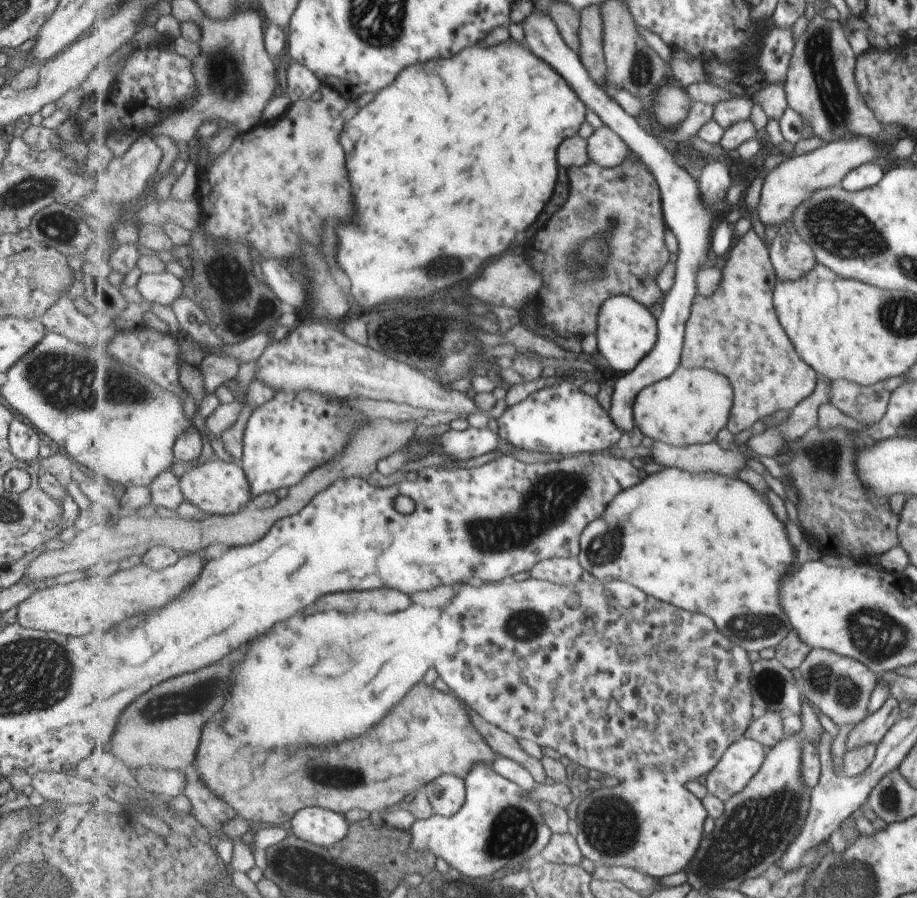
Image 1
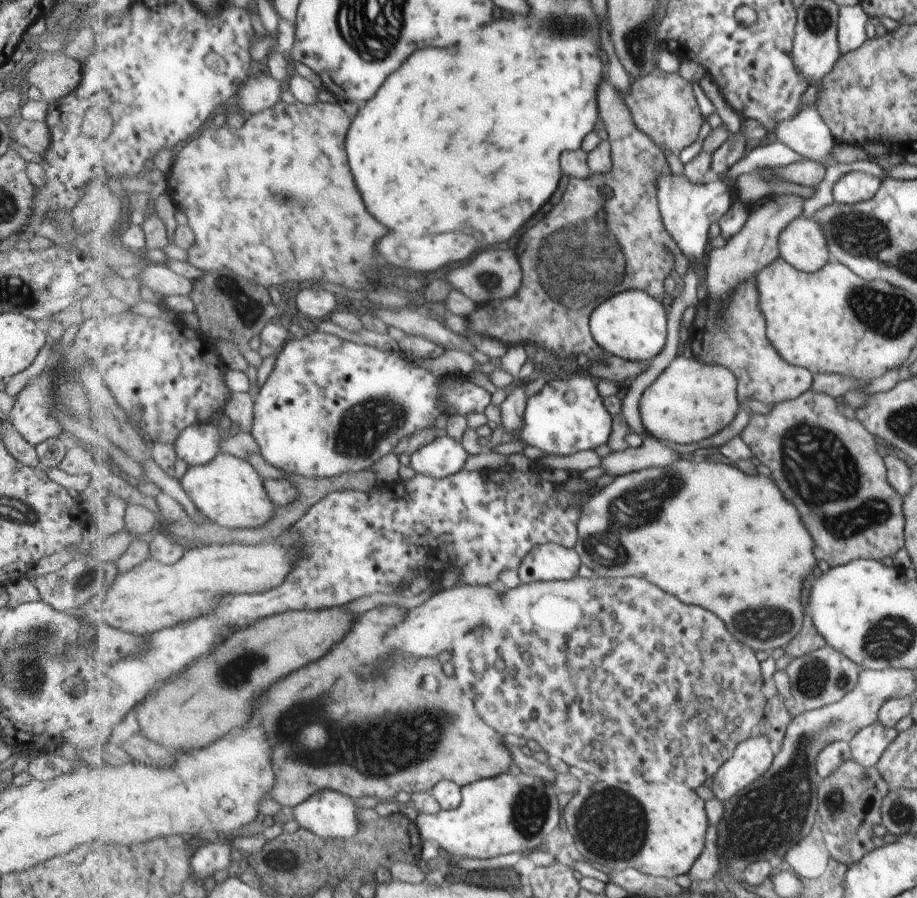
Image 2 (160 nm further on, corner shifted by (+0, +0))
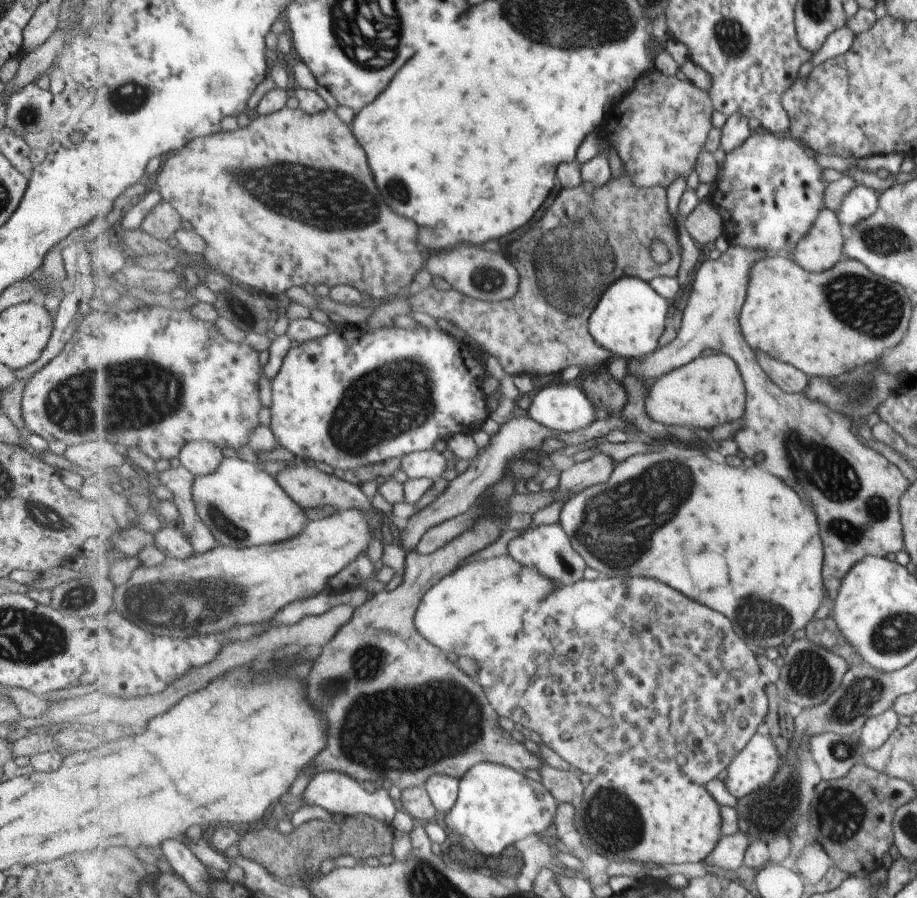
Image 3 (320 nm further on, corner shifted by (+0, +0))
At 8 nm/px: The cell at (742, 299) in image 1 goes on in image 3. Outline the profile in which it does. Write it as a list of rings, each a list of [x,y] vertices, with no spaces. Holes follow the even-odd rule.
[[[756,352],[759,367],[783,393],[799,393],[807,388],[810,378],[789,364],[775,360],[763,352]]]

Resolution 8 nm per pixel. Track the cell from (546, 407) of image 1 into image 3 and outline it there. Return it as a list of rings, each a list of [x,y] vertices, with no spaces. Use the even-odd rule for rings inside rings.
[[[578,381],[542,388],[526,413],[545,428],[563,432],[587,428],[598,418],[591,398]]]

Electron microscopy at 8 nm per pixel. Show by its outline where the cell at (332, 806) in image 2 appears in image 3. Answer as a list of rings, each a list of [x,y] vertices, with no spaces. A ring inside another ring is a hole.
[[[336,770],[321,771],[317,772],[309,782],[304,801],[314,803],[327,812],[342,812],[345,818],[355,816],[355,814],[366,814],[376,818],[376,821],[382,820],[384,823],[390,823],[397,814],[397,808],[384,785],[384,783],[379,784],[375,791],[368,792],[349,773],[345,774]]]

